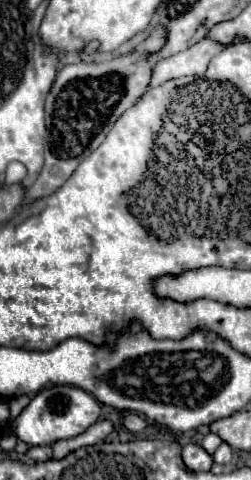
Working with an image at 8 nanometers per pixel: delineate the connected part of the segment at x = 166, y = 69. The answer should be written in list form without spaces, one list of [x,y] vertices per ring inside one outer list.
[[[204,37],[196,45],[188,47],[186,51],[180,51],[168,59],[160,59],[154,65],[154,75],[152,75],[150,85],[158,87],[170,79],[178,79],[186,75],[204,75],[210,59],[226,47],[228,45],[218,43],[210,37]]]

